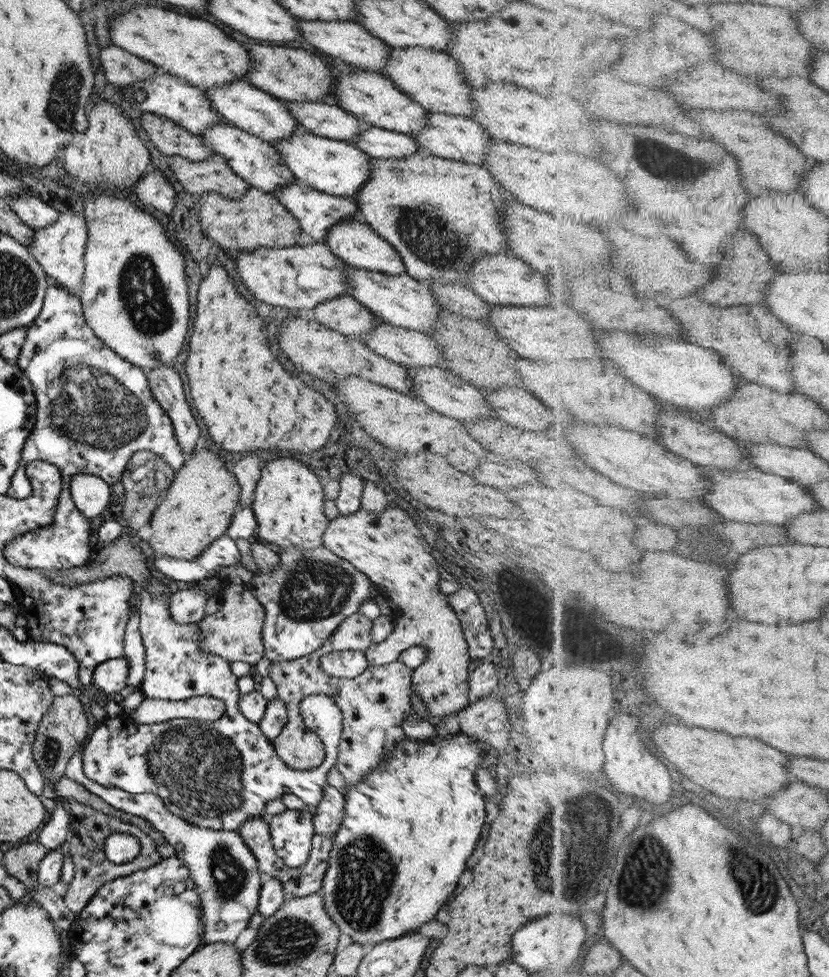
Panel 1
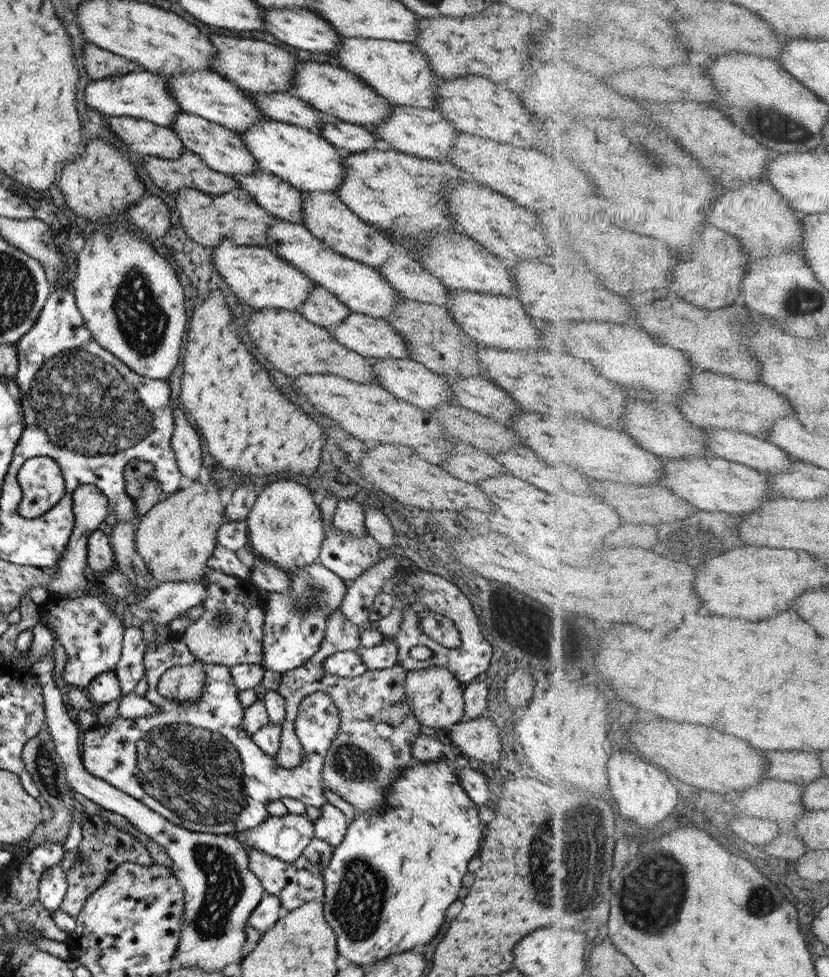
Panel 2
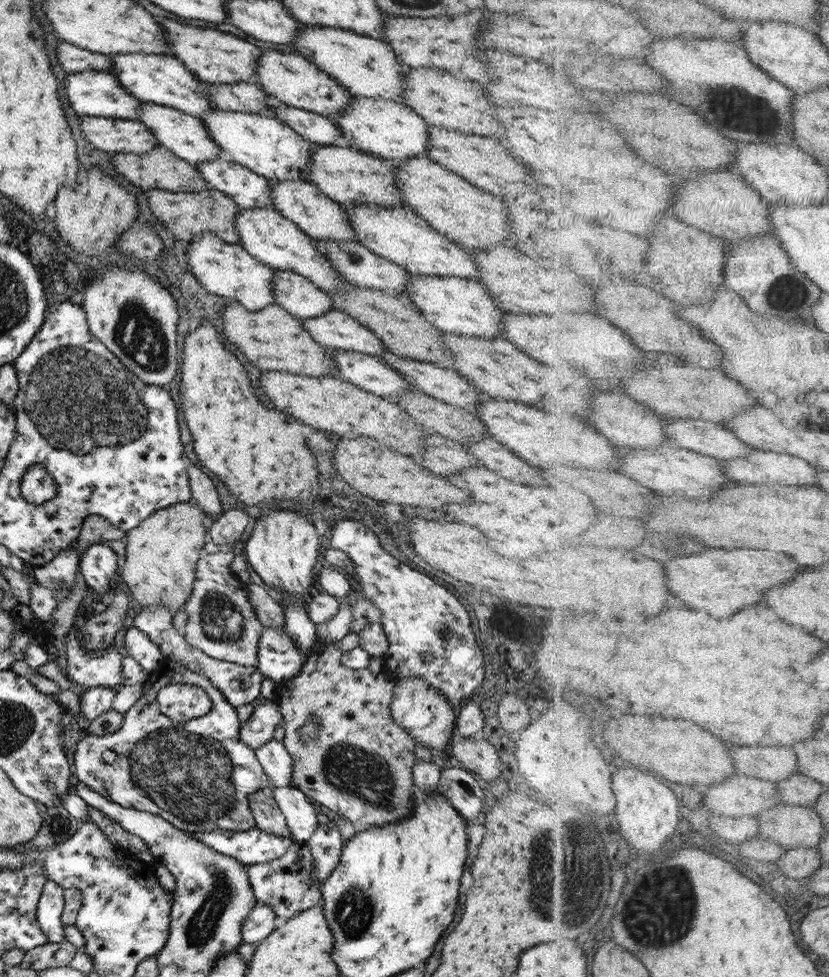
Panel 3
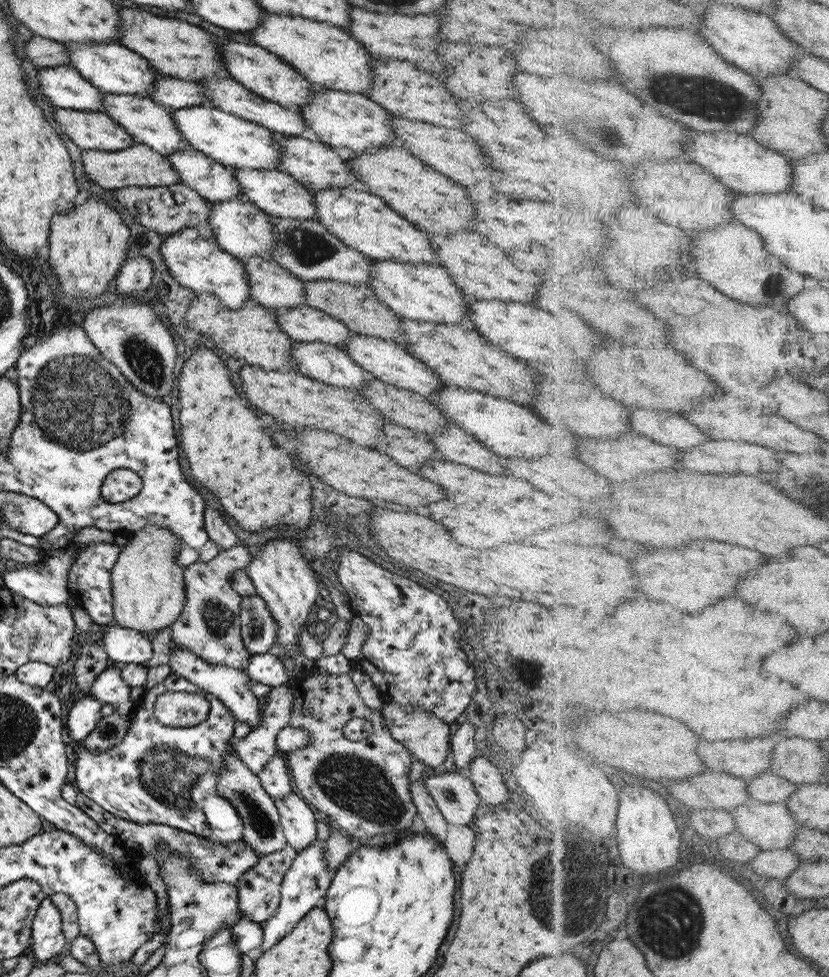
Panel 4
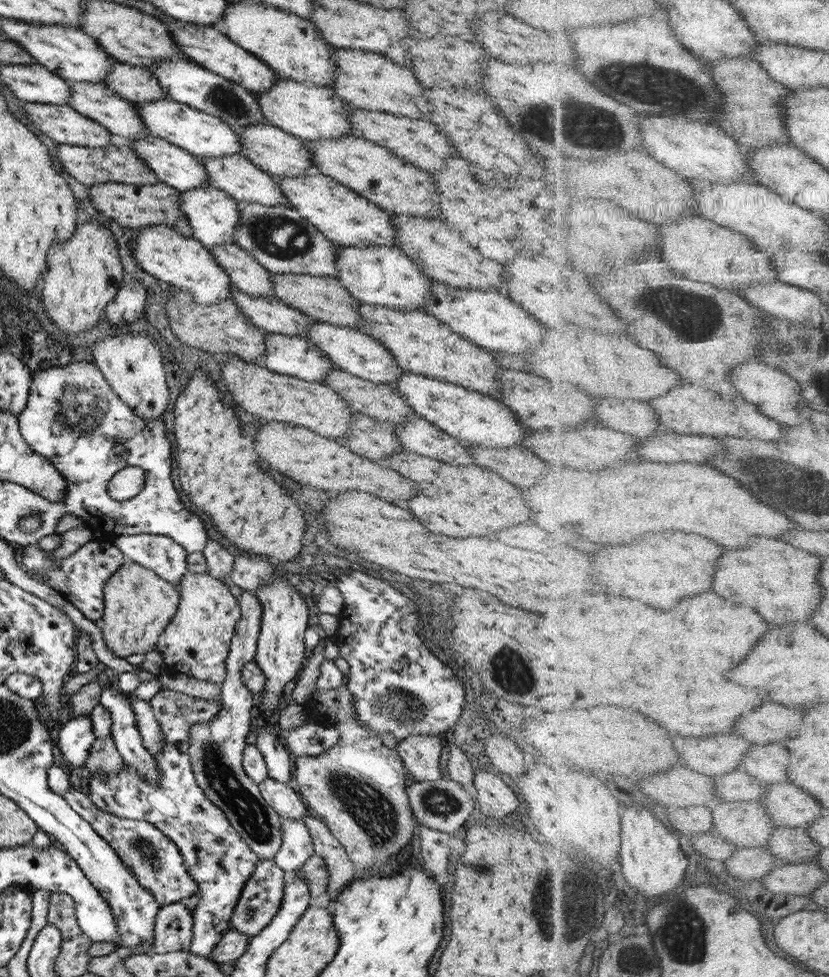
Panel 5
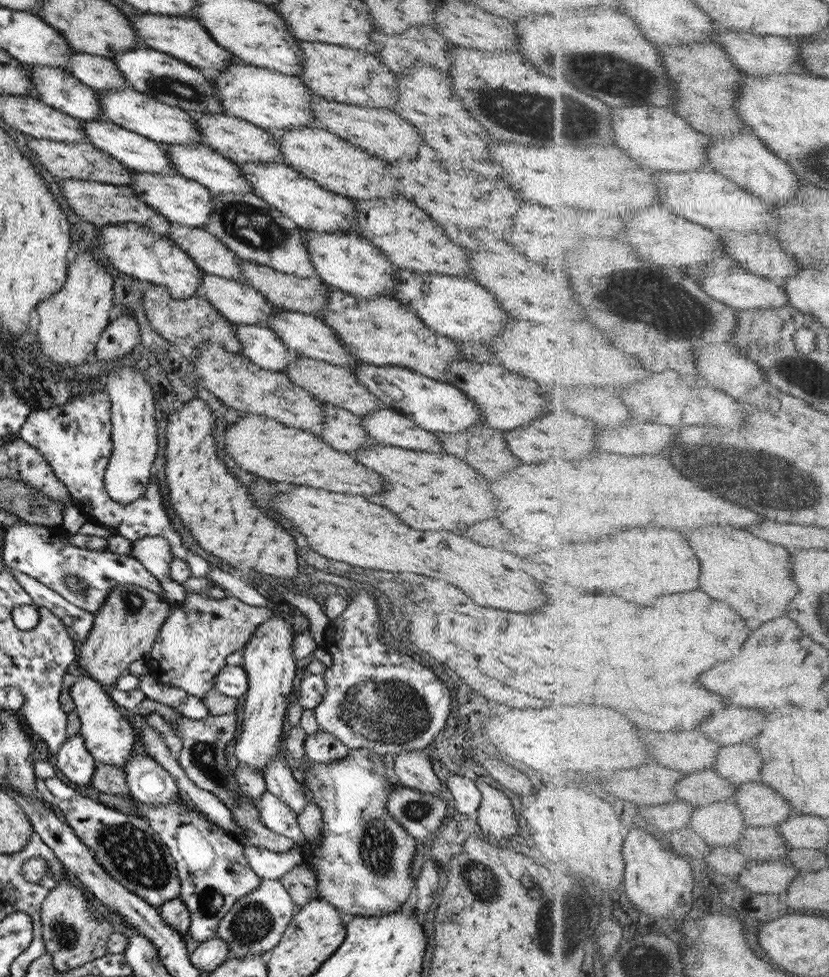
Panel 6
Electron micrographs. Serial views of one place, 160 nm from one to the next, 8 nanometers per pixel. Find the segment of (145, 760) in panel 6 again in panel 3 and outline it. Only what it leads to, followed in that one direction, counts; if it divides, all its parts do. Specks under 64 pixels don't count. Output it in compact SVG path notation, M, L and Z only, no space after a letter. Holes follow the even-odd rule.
M77 628L69 630L65 639L65 656L67 660L66 676L71 683L84 689L96 686L117 689L121 684L122 657L114 648L103 648L101 654L89 654L79 648Z

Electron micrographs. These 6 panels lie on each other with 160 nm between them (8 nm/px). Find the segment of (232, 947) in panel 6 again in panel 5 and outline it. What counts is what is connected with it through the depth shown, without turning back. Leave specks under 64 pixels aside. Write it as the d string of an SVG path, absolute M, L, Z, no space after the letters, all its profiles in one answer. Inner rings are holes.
M260 859L255 863L253 874L247 878L247 882L243 883L239 898L232 910L233 916L230 919L231 929L246 934L248 940L267 926L267 923L277 912L282 899L285 872L272 862L274 862L273 859Z

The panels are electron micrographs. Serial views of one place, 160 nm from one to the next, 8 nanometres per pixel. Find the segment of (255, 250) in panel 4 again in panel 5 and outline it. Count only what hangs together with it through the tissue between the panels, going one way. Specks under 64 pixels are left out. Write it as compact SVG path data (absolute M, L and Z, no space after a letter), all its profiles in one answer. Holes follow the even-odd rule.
M211 185L205 188L192 188L180 192L178 205L184 212L192 230L192 238L205 248L219 247L233 243L236 226L240 223L240 208L226 192L216 189Z

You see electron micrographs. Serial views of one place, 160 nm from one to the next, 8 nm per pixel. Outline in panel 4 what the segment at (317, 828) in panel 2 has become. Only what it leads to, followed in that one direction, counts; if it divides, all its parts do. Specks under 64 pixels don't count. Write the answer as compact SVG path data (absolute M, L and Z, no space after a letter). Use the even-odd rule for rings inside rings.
M314 838L305 848L302 848L292 860L287 872L283 875L279 887L279 902L274 915L266 920L262 926L263 940L258 948L263 952L271 948L301 917L315 907L315 902L324 896L329 886L331 875L329 874L327 861L324 859L324 842Z

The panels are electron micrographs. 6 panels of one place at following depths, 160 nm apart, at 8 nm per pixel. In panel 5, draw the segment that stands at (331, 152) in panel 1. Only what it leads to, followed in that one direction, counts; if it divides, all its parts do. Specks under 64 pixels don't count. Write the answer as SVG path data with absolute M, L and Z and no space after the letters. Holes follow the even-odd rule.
M167 98L157 99L149 103L133 103L141 124L145 126L147 135L167 140L169 144L177 145L194 157L217 158L218 156L233 156L240 152L237 131L223 124L217 116L210 116L185 104L179 104Z

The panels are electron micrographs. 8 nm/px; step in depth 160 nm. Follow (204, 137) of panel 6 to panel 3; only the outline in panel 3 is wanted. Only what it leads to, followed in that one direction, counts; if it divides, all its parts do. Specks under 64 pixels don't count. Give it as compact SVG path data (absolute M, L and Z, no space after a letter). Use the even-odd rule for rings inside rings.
M319 145L312 148L309 164L308 182L313 183L319 192L340 204L374 204L375 206L403 206L398 186L394 183L394 159L382 159L366 152L349 148L349 146Z

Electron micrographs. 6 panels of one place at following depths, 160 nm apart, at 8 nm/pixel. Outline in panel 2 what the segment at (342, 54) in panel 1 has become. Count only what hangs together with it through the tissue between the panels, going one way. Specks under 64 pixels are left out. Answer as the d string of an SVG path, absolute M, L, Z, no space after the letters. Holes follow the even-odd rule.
M266 8L262 10L264 30L283 44L307 50L331 54L338 48L342 36L330 27L317 13L308 9Z

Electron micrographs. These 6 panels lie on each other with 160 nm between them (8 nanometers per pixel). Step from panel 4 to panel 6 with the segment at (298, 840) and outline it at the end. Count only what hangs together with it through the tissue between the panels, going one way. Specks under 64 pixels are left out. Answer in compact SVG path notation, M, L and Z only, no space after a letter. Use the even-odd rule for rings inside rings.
M242 843L245 860L260 880L279 880L303 862L303 846L293 845L286 851L273 852Z

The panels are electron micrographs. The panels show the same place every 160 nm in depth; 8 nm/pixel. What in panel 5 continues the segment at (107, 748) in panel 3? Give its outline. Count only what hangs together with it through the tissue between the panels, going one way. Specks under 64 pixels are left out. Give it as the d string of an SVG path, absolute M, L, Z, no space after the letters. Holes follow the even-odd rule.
M161 688L150 698L148 703L152 708L155 720L159 724L159 731L163 735L162 751L153 756L158 770L158 781L150 783L142 779L133 769L123 764L123 768L113 775L93 773L88 780L88 797L103 812L108 812L119 818L144 820L146 823L153 824L155 828L165 833L165 836L168 836L177 845L184 867L188 872L189 880L193 880L198 886L197 892L193 894L198 898L198 901L190 913L192 916L192 939L187 951L195 956L207 959L221 937L232 928L230 925L230 919L233 916L232 910L239 898L243 883L247 882L247 878L253 874L255 863L260 858L251 852L251 849L241 840L237 832L231 828L221 809L217 808L197 786L188 759L187 749L189 748L189 729L191 729L191 725L213 718L222 705L220 700L198 699L187 696L182 692Z

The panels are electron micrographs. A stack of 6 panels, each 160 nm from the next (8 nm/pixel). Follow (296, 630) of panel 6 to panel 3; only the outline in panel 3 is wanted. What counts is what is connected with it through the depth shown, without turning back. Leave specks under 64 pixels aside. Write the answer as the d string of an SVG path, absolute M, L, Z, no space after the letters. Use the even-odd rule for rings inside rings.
M219 551L203 553L197 559L193 587L183 606L187 616L183 638L192 648L199 648L209 658L253 666L256 664L262 628L245 596L245 585L229 569L234 555Z

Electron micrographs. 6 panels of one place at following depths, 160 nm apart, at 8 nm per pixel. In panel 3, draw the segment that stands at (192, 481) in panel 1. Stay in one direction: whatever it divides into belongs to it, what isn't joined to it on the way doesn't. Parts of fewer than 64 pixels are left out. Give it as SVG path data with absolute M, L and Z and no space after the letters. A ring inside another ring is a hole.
M193 500L178 502L165 508L160 508L146 516L135 528L128 530L124 536L127 544L124 548L125 560L119 568L119 576L123 579L123 586L129 590L131 596L131 613L139 614L143 606L165 606L167 612L174 613L182 610L195 580L196 562L202 555L207 528L204 525L205 513Z

